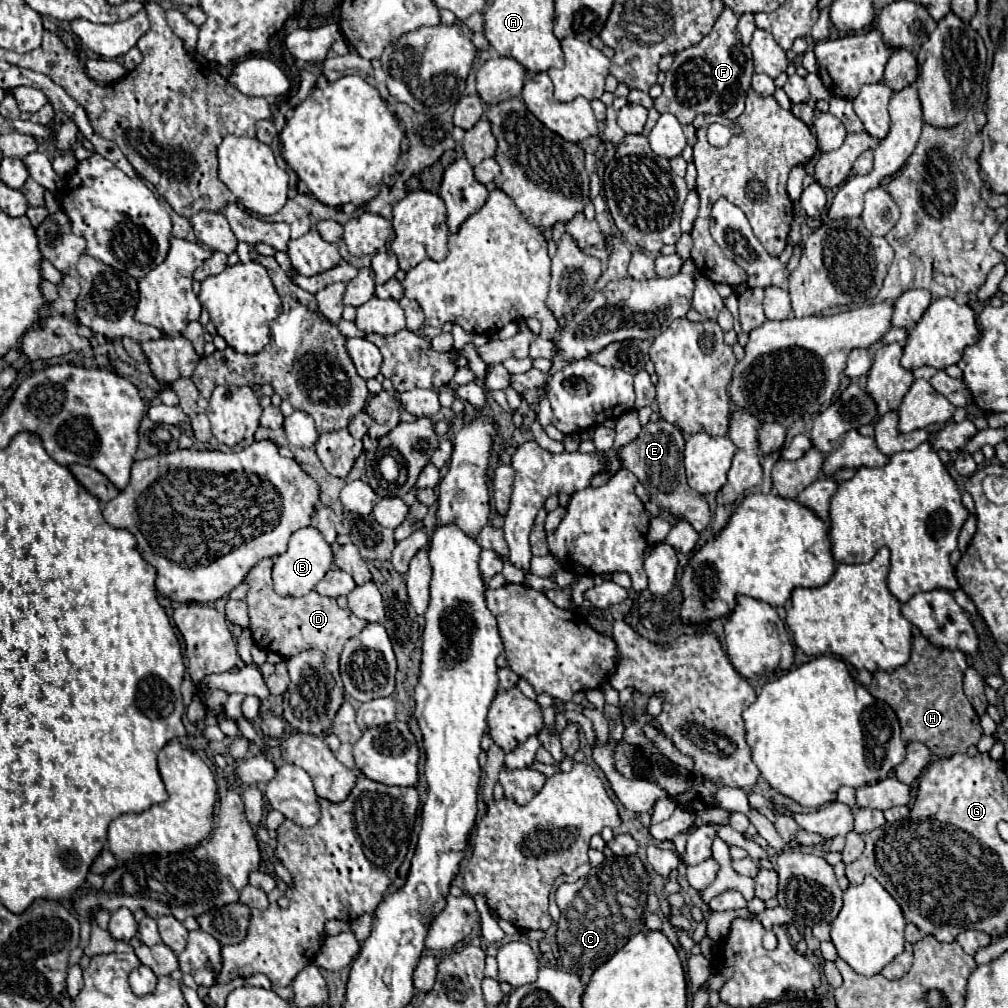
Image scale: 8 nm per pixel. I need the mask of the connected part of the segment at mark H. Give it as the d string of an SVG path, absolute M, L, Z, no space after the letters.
M919 635L913 641L911 659L891 673L877 671L869 685L869 693L885 701L897 713L901 739L905 743L919 741L927 745L935 759L951 757L953 753L967 753L981 737L979 717L963 695L965 669L967 657L963 653L939 651Z

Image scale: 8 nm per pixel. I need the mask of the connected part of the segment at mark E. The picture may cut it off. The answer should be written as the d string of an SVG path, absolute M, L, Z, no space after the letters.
M649 421L639 437L635 441L631 441L627 447L621 447L621 461L623 467L629 469L645 487L647 497L657 503L659 507L665 507L667 511L671 511L673 515L683 515L697 533L705 531L705 527L711 521L711 513L709 513L709 505L705 501L703 495L699 495L697 491L691 491L691 487L687 485L685 479L685 467L683 467L683 435L681 431L667 423L667 421Z

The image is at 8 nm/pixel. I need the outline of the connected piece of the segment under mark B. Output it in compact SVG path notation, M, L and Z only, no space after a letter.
M303 527L291 535L289 549L275 559L273 565L273 583L275 591L283 597L303 597L315 589L315 585L331 571L333 565L333 551L323 535L315 527Z

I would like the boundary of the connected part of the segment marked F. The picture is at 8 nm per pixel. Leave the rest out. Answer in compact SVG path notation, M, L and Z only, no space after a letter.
M725 7L713 25L713 31L703 37L701 43L675 55L673 65L665 75L667 79L663 83L663 93L655 99L655 109L659 113L669 111L679 119L681 125L691 123L699 113L715 113L727 119L737 119L743 113L745 95L751 87L753 61L751 49L735 37L735 27L737 15Z

